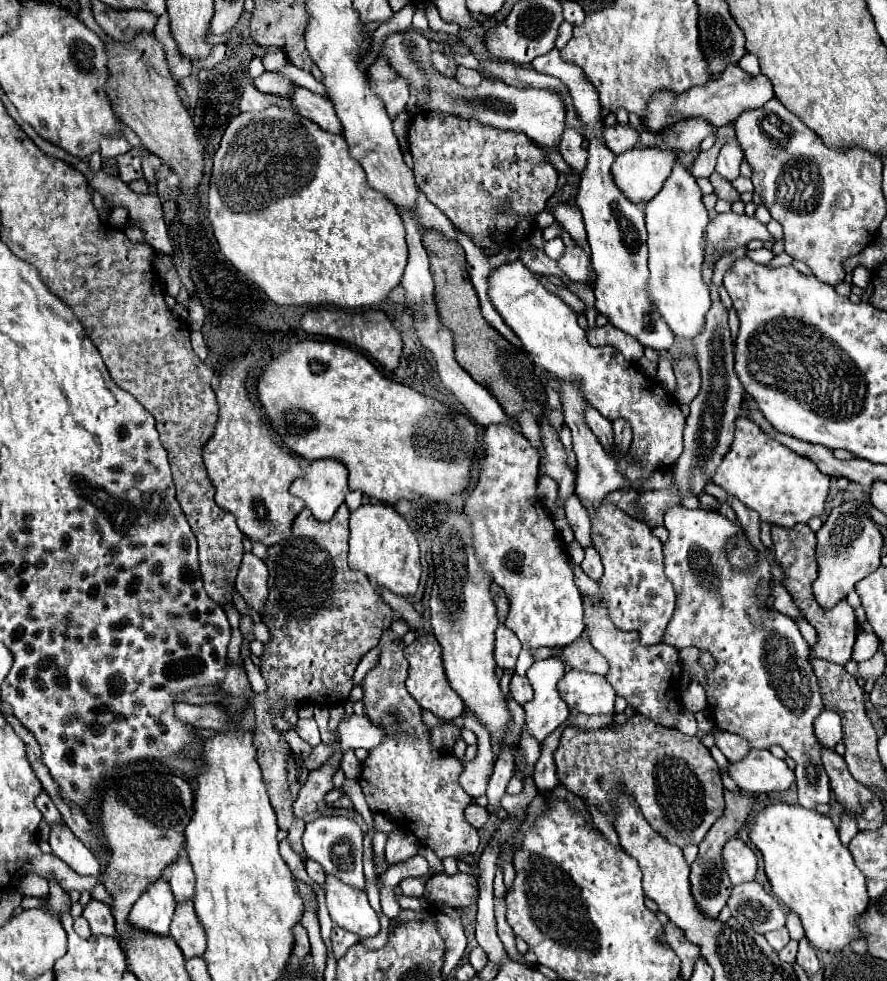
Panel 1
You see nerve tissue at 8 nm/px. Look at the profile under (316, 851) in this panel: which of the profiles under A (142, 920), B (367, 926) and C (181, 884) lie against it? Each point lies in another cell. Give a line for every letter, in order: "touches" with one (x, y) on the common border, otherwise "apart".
A: apart
B: touches (345, 882)
C: apart

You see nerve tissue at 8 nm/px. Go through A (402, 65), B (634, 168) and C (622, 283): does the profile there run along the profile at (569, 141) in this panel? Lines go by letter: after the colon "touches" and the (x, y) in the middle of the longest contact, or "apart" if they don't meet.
A: touches (561, 138)
B: apart
C: touches (586, 161)

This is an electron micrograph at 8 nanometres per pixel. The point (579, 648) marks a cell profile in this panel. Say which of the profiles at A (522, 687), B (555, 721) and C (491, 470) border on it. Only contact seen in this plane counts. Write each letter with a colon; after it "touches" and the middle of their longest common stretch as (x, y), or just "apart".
A: apart
B: touches (563, 662)
C: touches (571, 642)

